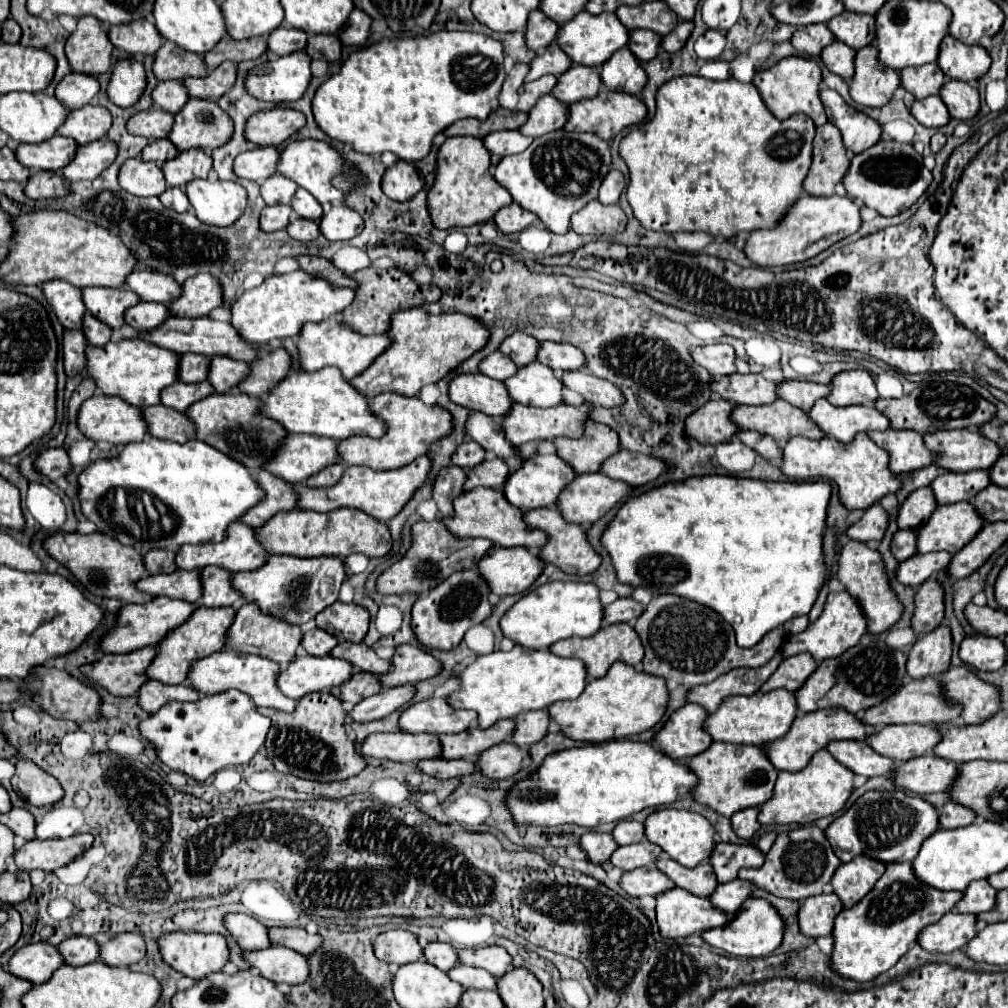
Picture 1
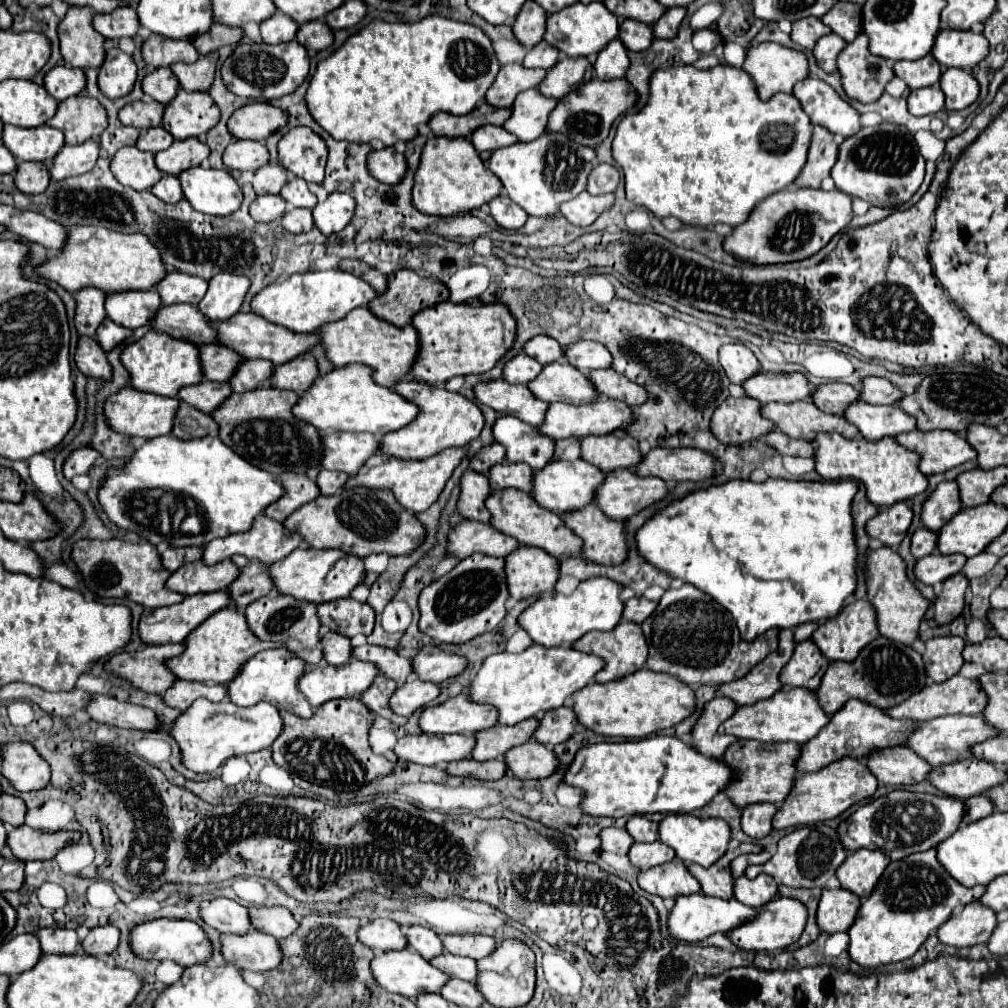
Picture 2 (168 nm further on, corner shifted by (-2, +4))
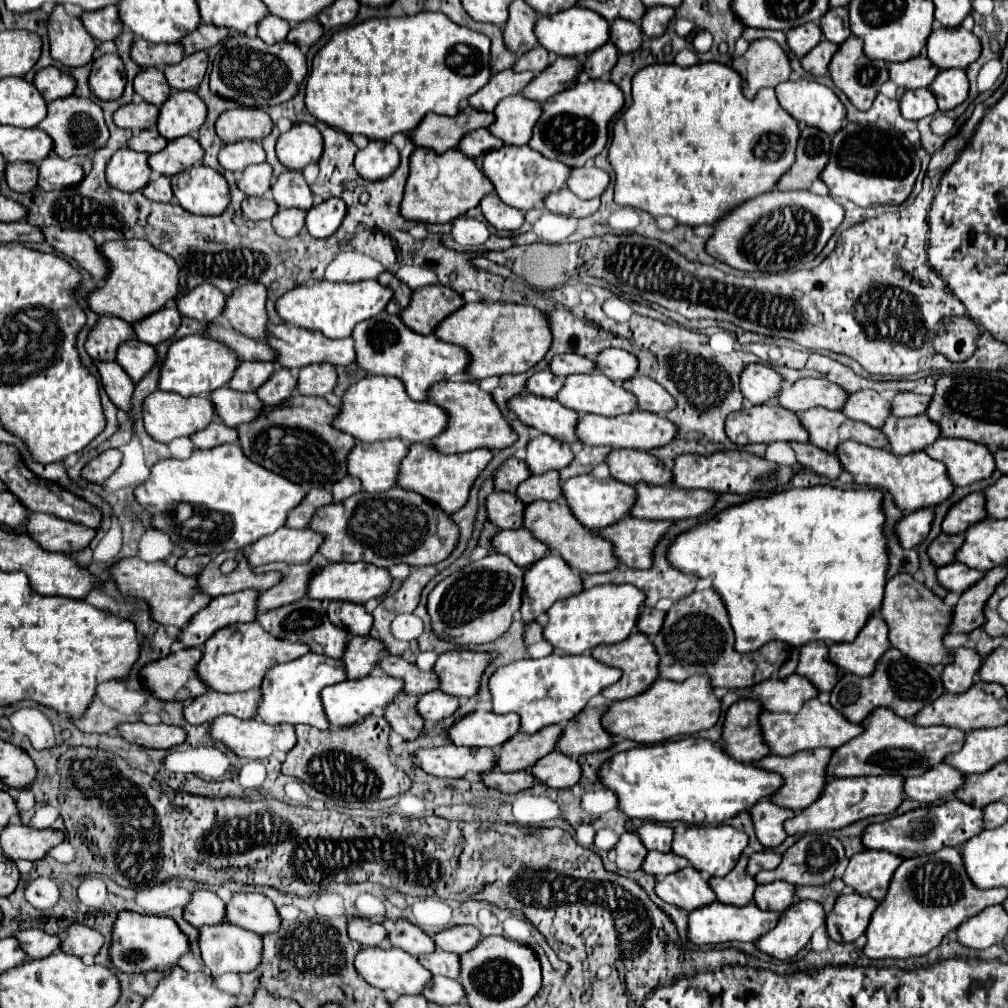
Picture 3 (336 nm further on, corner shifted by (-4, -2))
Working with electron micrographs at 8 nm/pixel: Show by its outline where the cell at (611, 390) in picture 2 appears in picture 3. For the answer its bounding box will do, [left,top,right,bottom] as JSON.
[623,376,675,414]

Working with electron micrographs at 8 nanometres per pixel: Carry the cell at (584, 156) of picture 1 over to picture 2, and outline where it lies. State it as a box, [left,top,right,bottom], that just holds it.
[489,134,597,218]

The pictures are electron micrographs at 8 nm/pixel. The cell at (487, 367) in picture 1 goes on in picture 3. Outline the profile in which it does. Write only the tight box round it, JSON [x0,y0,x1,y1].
[525,370,563,398]

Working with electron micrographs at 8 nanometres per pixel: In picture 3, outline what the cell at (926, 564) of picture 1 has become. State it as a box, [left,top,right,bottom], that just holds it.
[937,562,983,594]

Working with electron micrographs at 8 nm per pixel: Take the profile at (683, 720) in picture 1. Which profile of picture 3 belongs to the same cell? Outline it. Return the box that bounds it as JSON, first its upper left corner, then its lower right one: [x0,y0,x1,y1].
[721,698,769,762]

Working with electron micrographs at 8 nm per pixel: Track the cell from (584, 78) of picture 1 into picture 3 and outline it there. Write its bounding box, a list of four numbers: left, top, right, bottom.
[523,56,583,102]

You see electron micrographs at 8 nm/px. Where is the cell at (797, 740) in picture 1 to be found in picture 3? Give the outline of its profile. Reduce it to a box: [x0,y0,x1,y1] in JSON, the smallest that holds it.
[827,708,965,778]

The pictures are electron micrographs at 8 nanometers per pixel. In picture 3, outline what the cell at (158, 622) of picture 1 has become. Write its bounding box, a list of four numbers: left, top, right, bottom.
[177,590,257,646]

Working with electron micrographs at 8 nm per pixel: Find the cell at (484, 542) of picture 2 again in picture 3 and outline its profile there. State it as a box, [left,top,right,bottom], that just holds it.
[489,528,547,568]

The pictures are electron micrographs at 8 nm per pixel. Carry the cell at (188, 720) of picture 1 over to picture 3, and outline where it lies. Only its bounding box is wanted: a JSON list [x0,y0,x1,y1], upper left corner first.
[209,716,295,760]

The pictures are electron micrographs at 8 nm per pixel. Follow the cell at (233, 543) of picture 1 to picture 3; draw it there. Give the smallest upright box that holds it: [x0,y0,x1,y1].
[243,528,323,566]

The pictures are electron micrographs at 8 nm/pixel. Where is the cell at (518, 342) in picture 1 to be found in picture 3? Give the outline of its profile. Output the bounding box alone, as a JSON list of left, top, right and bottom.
[549,352,595,376]

